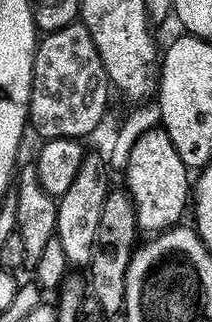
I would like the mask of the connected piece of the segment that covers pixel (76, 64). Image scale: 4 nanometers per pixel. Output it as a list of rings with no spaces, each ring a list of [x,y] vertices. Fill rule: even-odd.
[[[72,22],[39,40],[32,64],[28,122],[41,140],[84,139],[101,123],[108,105],[108,93],[108,76],[96,44],[83,22]]]

